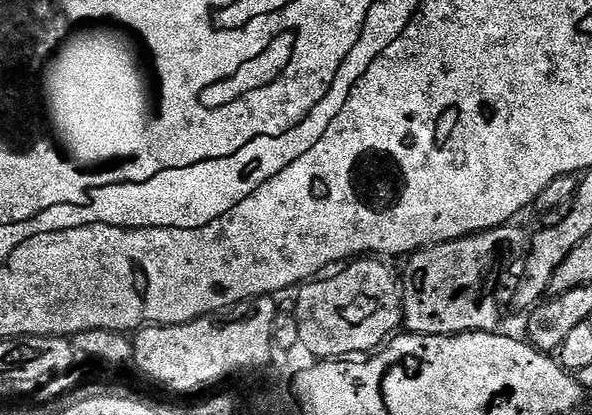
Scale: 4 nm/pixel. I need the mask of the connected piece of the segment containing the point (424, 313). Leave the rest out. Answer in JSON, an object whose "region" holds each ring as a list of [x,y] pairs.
{"region":[[[496,228],[442,242],[436,246],[425,246],[406,259],[407,271],[401,274],[403,296],[403,326],[413,334],[472,334],[478,330],[498,331],[499,310],[491,298],[483,293],[487,290],[487,277],[495,266],[495,253],[510,240],[510,229]]]}

